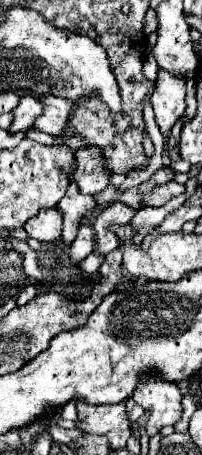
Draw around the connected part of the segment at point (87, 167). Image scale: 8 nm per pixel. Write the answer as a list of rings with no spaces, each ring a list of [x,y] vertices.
[[[94,148],[78,150],[78,152],[76,152],[76,160],[78,160],[78,170],[72,174],[72,176],[74,176],[72,182],[76,182],[76,184],[80,186],[80,192],[84,192],[84,194],[98,194],[98,192],[102,192],[106,186],[110,186],[112,172],[110,172],[110,176],[106,176],[106,172],[102,172],[102,156],[98,156],[98,152],[94,152]]]

